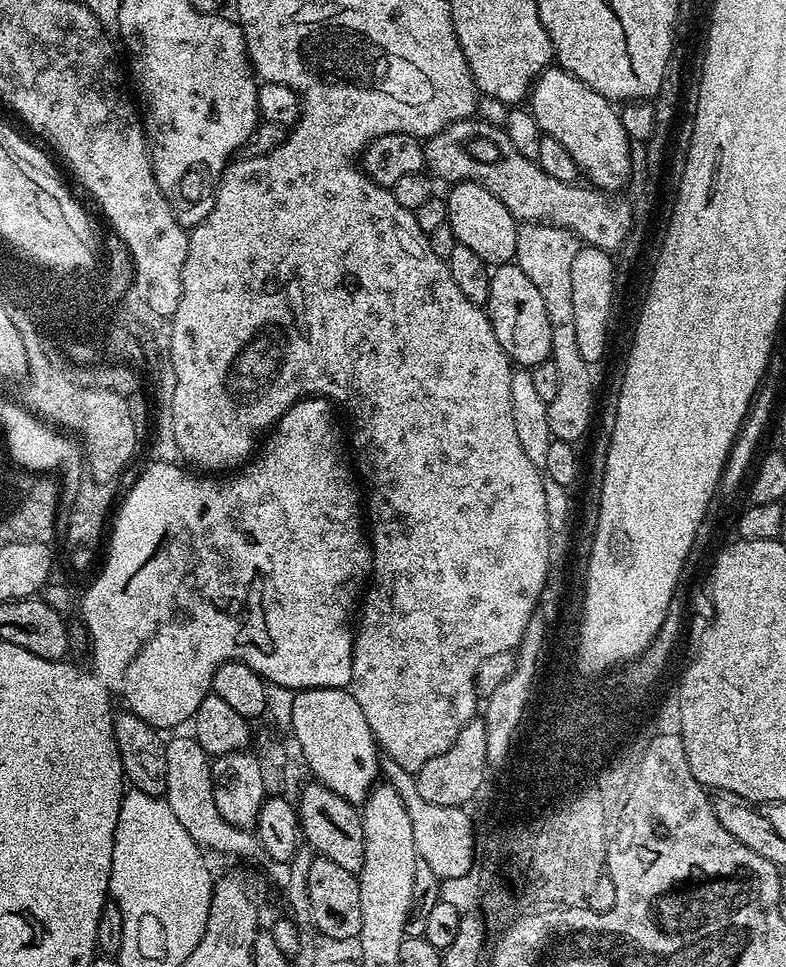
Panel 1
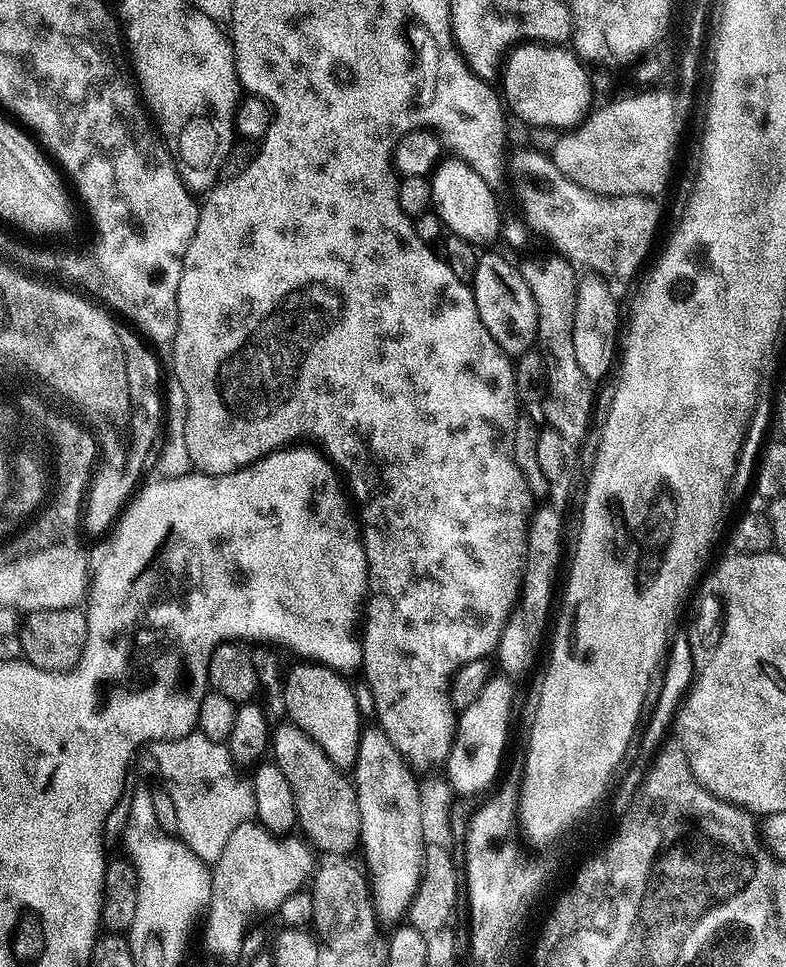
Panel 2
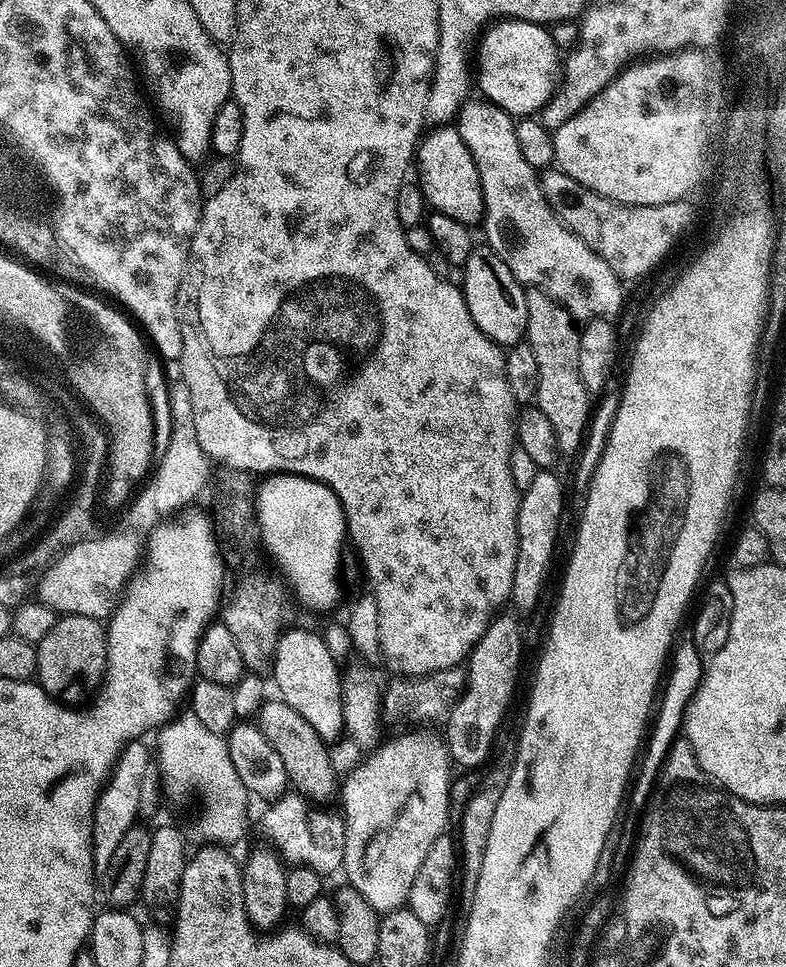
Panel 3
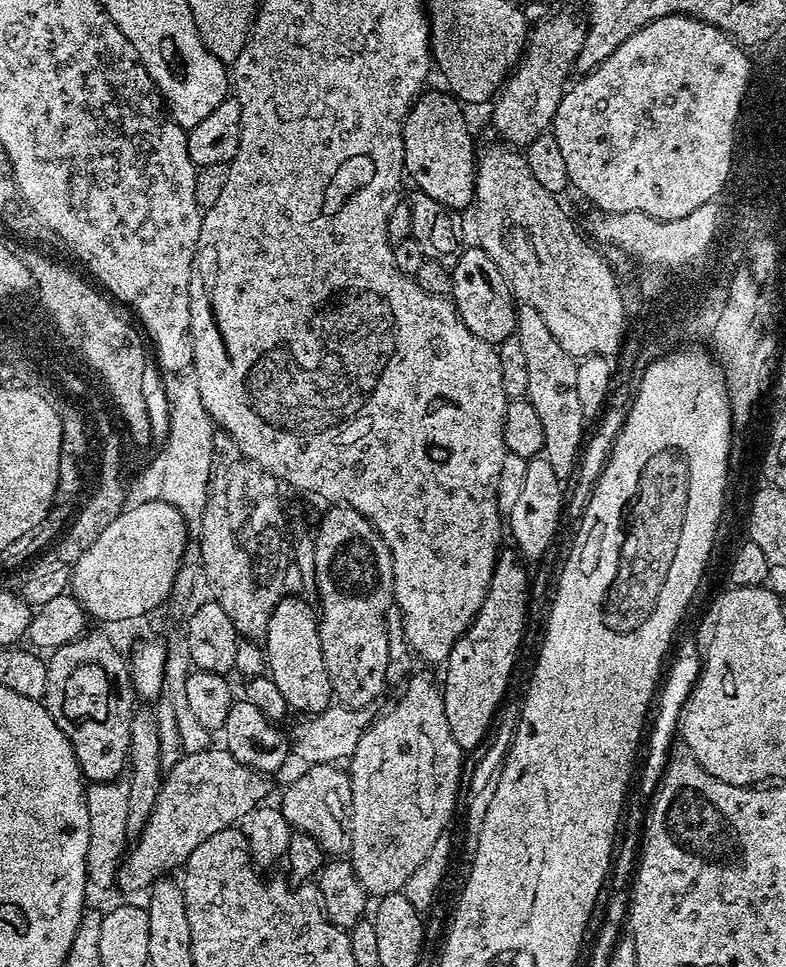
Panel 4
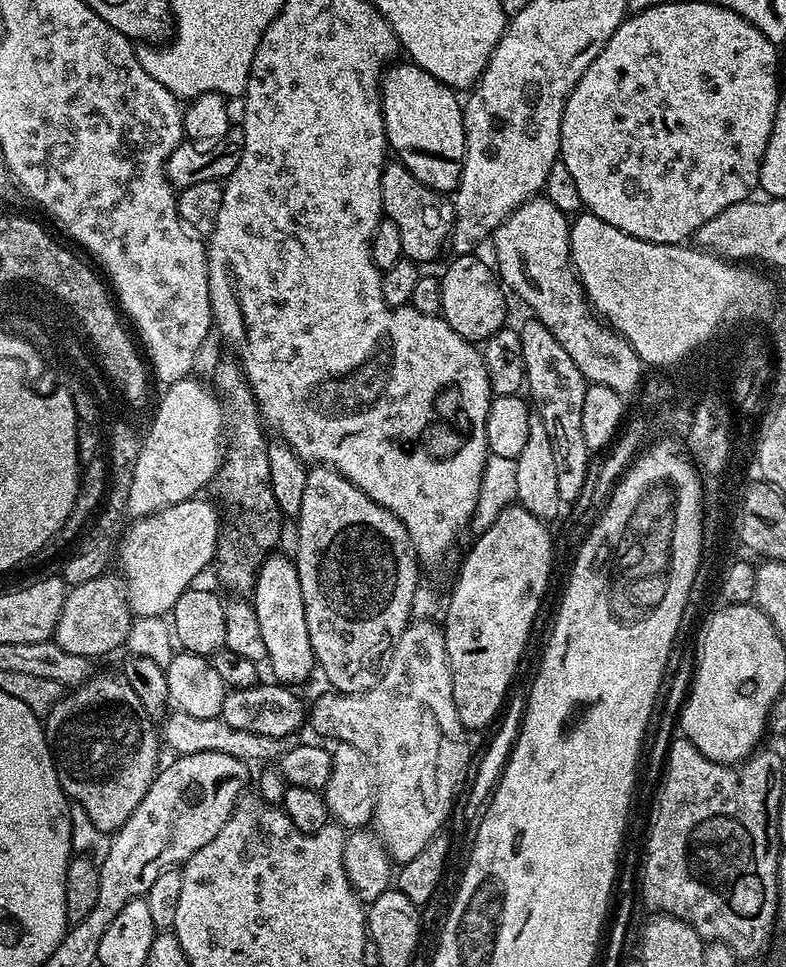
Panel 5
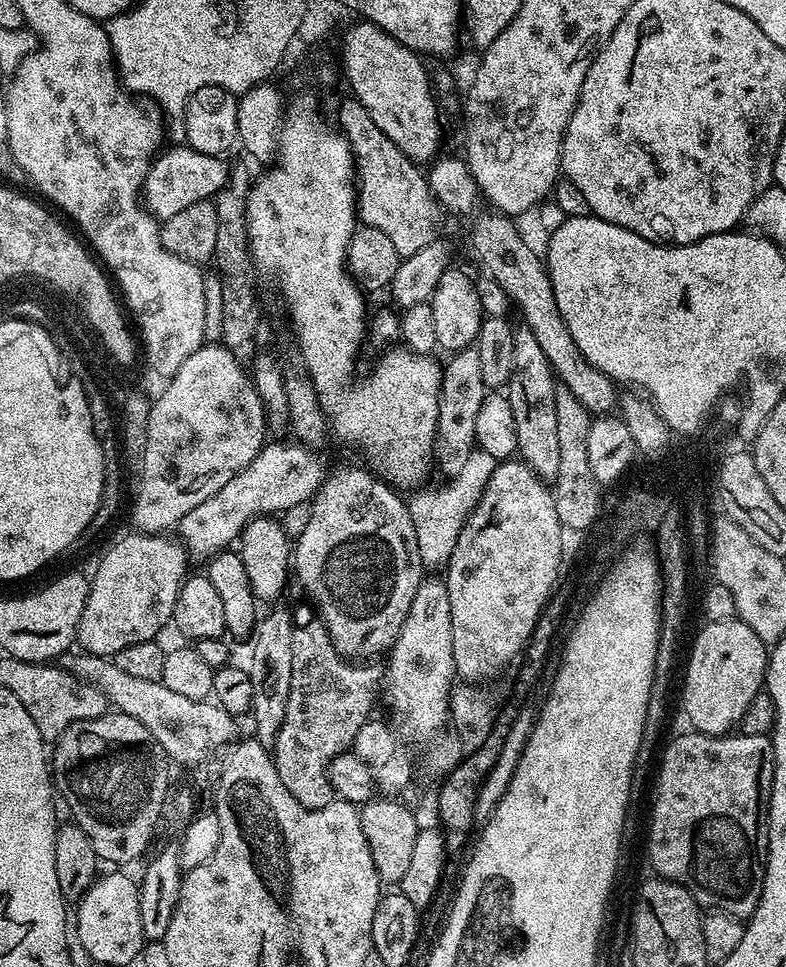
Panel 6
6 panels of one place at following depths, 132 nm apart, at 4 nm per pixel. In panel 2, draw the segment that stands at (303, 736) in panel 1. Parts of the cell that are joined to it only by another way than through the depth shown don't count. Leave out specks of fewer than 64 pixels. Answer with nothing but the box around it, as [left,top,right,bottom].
[284,662,362,770]

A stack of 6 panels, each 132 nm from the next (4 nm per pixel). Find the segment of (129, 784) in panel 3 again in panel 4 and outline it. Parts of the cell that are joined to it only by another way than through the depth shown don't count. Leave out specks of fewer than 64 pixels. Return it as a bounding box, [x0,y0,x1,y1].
[84,780,129,914]

